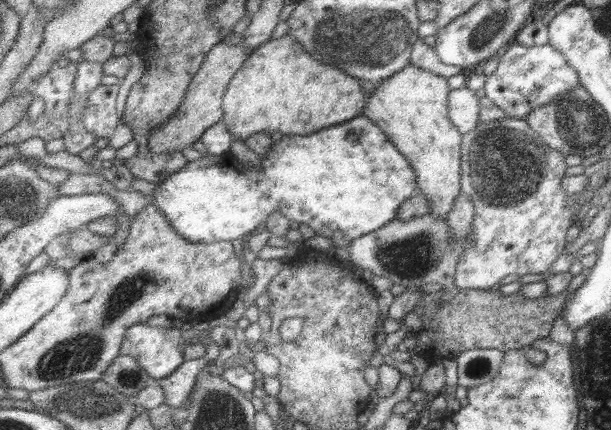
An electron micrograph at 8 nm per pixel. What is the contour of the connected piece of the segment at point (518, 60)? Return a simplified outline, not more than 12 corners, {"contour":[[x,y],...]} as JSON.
{"contour":[[513,43],[484,93],[511,118],[559,101],[578,73],[561,50]]}

